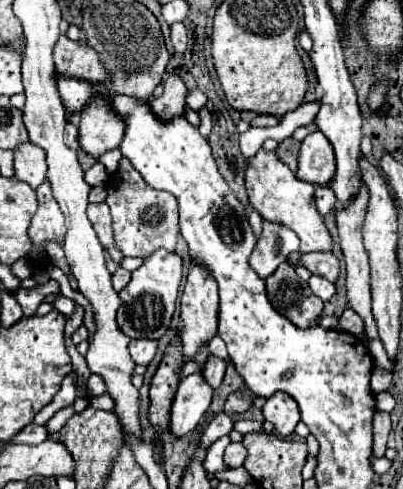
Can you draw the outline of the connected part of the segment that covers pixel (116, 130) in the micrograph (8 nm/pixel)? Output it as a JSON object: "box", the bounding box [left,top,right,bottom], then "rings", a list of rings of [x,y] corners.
{"box":[78,103,124,155],"rings":[[[90,103],[84,107],[78,123],[78,141],[82,149],[90,155],[102,155],[120,147],[120,139],[124,137],[124,123],[108,111],[108,103]]]}

